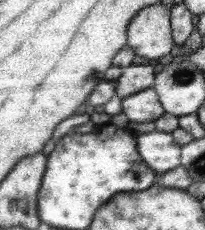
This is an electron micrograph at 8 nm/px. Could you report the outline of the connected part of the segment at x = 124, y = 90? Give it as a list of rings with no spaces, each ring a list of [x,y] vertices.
[[[150,64],[122,67],[121,76],[114,81],[116,95],[122,99],[152,88],[156,82],[158,70],[159,66]]]

